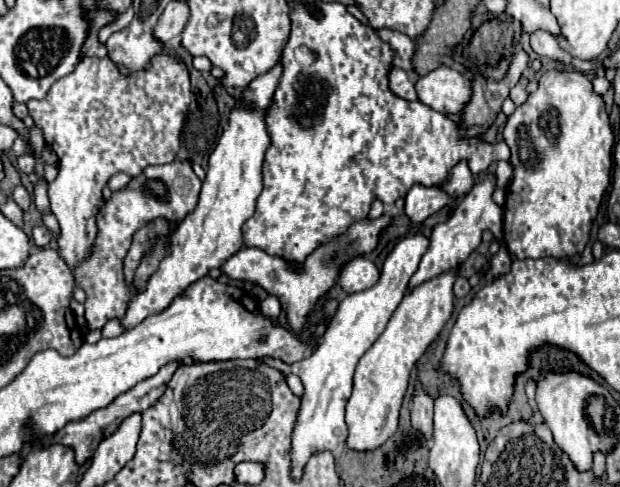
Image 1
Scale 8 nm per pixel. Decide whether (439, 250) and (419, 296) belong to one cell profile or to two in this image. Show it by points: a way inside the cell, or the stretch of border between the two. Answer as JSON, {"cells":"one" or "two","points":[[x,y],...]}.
{"cells":"two","points":[[408,291],[421,285],[424,281],[434,279],[434,277],[438,277],[442,273],[447,273],[459,267]]}

